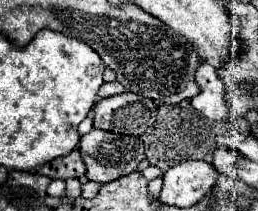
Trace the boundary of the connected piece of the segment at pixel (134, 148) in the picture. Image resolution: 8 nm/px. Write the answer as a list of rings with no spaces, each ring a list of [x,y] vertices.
[[[92,129],[80,137],[80,153],[88,169],[88,179],[110,183],[136,171],[144,159],[144,145],[138,137]]]

